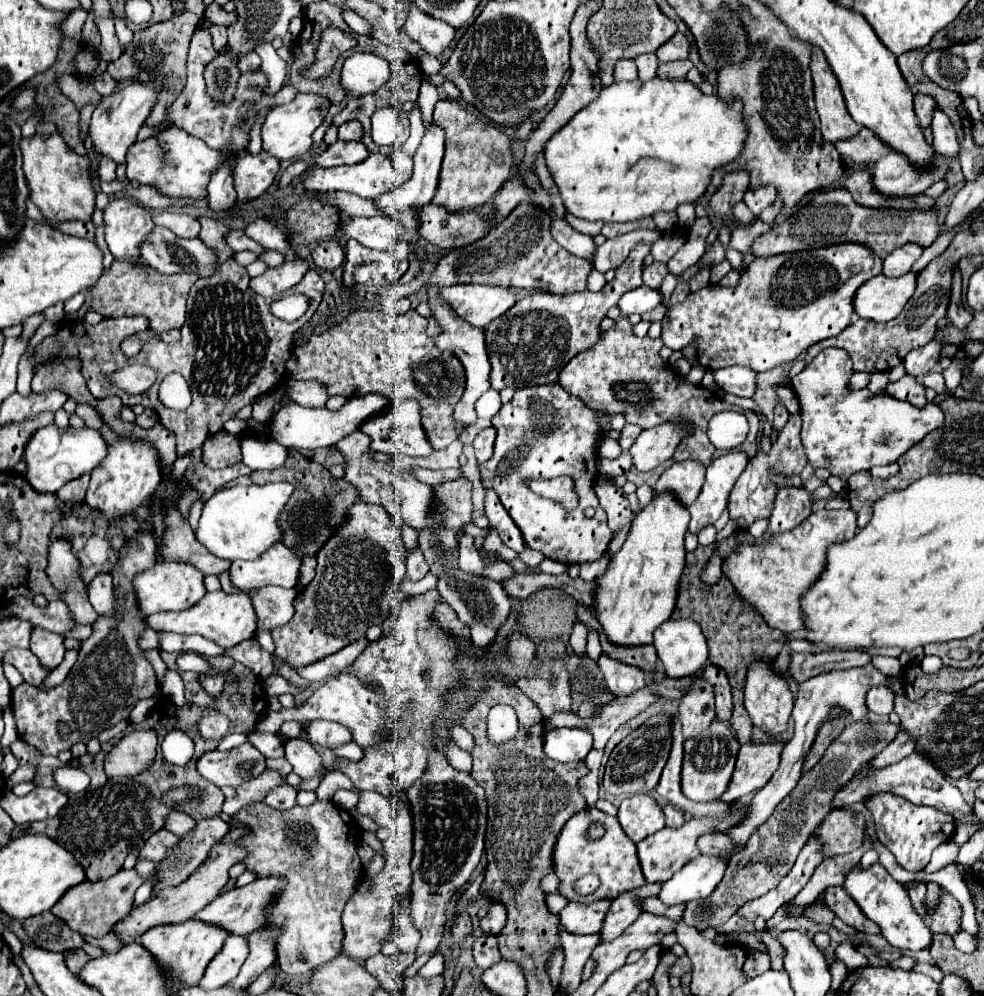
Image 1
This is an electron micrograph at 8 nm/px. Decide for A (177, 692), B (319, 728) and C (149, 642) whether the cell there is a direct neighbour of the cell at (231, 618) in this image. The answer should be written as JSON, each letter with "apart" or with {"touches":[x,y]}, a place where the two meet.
{"A":"apart","B":"apart","C":{"touches":[152,629]}}

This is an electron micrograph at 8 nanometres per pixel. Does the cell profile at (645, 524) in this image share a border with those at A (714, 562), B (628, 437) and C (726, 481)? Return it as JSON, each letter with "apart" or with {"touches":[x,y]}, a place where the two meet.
{"A":"apart","B":"apart","C":{"touches":[689,517]}}

